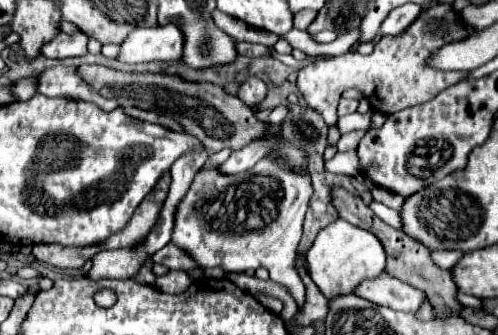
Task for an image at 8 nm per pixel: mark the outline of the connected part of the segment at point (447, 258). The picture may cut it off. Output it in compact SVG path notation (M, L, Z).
M441 250L441 252L433 252L431 256L439 268L451 270L457 264L457 260L463 256L463 252L461 250Z

